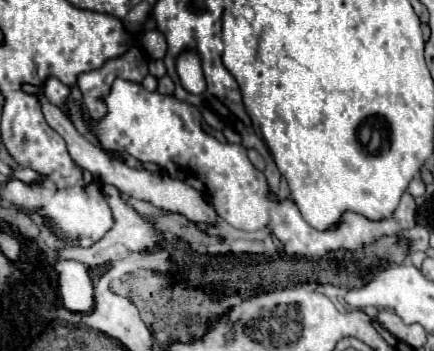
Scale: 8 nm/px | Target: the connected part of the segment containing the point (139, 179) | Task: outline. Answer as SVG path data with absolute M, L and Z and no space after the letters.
M39 97L39 99L41 99L43 113L45 113L49 125L53 125L53 129L57 129L57 133L61 133L61 137L65 137L71 157L73 157L83 169L89 169L101 183L115 185L117 189L121 189L121 193L131 195L131 197L135 197L135 199L149 201L149 203L153 203L153 205L159 207L159 209L165 209L165 211L171 211L171 213L181 213L181 215L185 215L185 217L187 217L189 221L193 221L193 223L211 223L211 221L215 219L215 209L213 209L213 205L209 203L209 199L207 199L201 191L189 187L189 185L183 183L183 181L171 179L171 177L165 175L165 173L163 173L163 179L161 179L161 177L157 177L157 175L151 173L151 171L129 169L129 167L127 167L121 159L117 159L115 155L105 153L103 149L91 145L85 137L77 137L77 133L73 133L73 125L69 125L69 121L65 121L65 117L61 117L61 113L57 113L57 107L55 107L55 105L49 105L49 99L47 99L47 97Z

